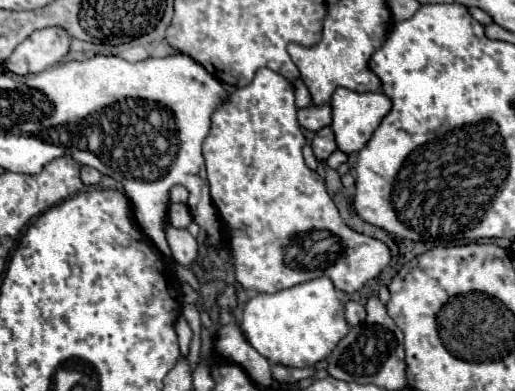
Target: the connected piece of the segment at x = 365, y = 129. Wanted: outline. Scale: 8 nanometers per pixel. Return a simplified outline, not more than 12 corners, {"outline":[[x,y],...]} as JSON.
{"outline":[[381,91],[333,93],[331,129],[343,153],[371,139],[391,99]]}

